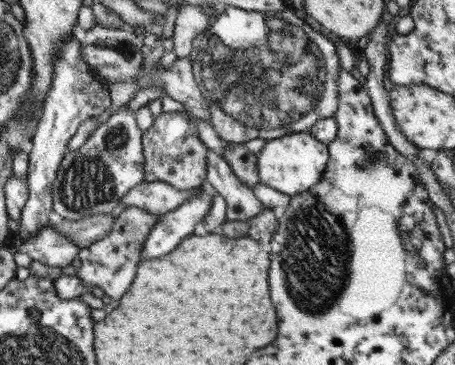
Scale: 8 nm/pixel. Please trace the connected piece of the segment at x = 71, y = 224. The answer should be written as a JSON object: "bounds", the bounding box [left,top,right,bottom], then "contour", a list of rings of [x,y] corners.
{"bounds":[46,211,112,247],"contour":[[[51,211],[46,226],[50,226],[65,235],[75,246],[88,247],[92,242],[102,239],[112,227],[111,214],[94,214],[82,217],[78,221],[70,221]]]}

